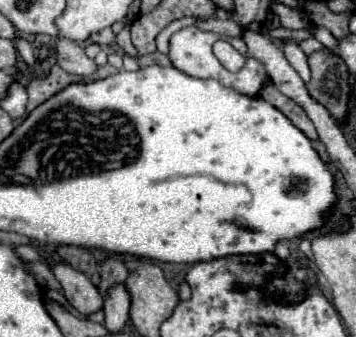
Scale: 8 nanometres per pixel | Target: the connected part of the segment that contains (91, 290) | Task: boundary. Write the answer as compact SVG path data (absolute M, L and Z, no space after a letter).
M58 264L52 268L56 280L62 284L66 300L84 316L102 310L104 298L98 288L88 280L86 274L74 270L68 264Z

